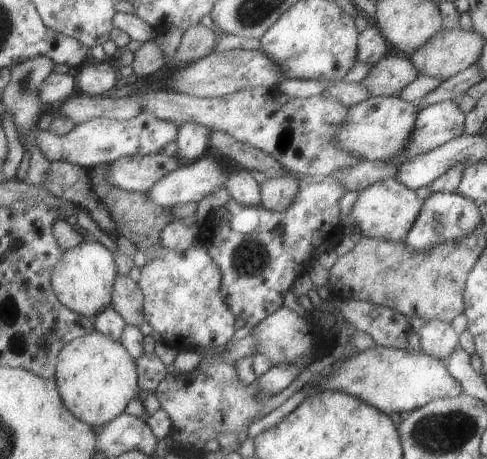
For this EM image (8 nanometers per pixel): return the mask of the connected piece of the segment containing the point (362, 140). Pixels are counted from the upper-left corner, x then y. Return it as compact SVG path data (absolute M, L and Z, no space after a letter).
M371 96L349 108L347 121L336 135L337 144L362 160L387 161L407 149L415 131L416 103L392 96Z

